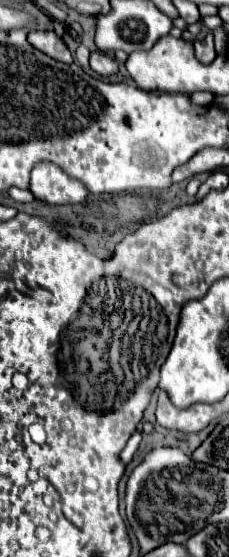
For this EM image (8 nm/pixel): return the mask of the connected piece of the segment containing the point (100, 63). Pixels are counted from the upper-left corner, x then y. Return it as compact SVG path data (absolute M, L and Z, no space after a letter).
M94 50L94 52L90 54L90 66L92 66L94 72L98 72L98 74L102 74L102 76L112 75L119 71L117 61L110 56L106 56L106 54L100 52L100 50Z

